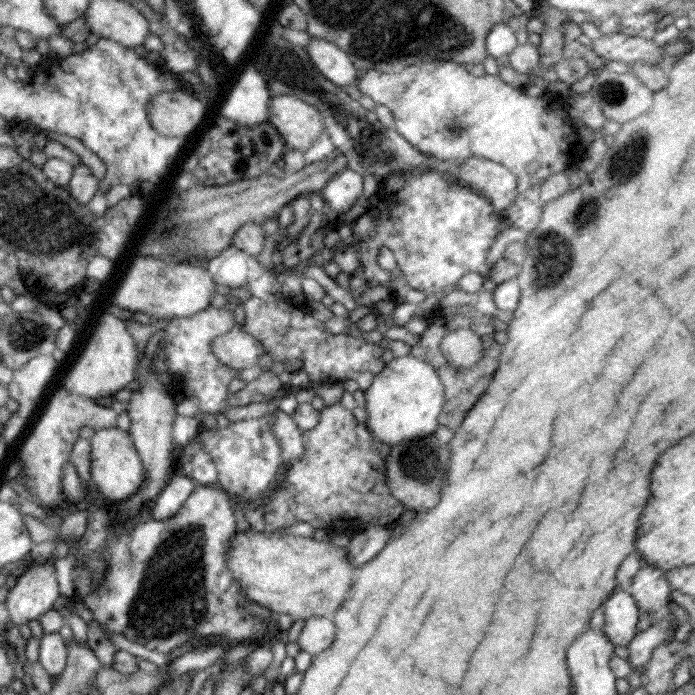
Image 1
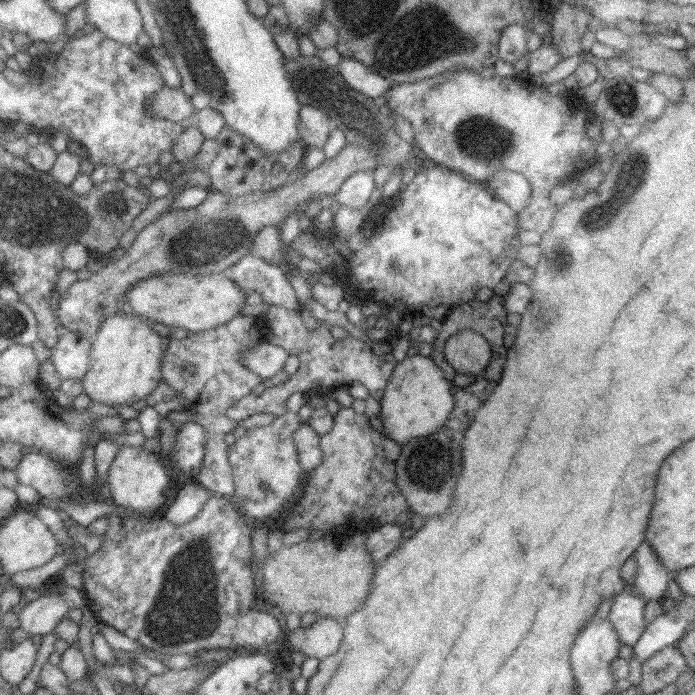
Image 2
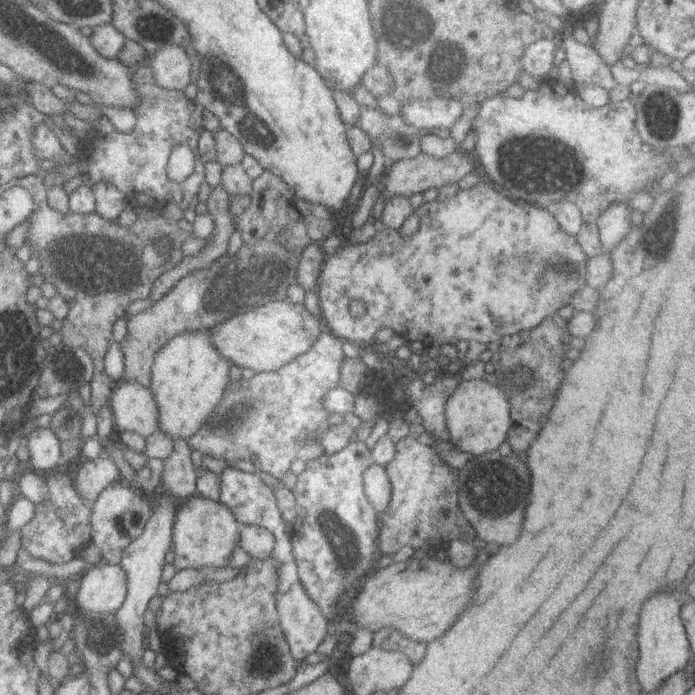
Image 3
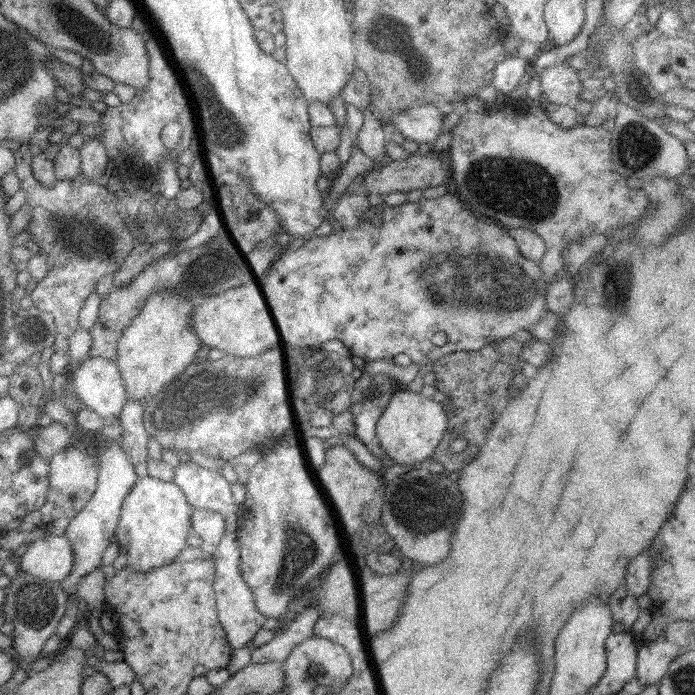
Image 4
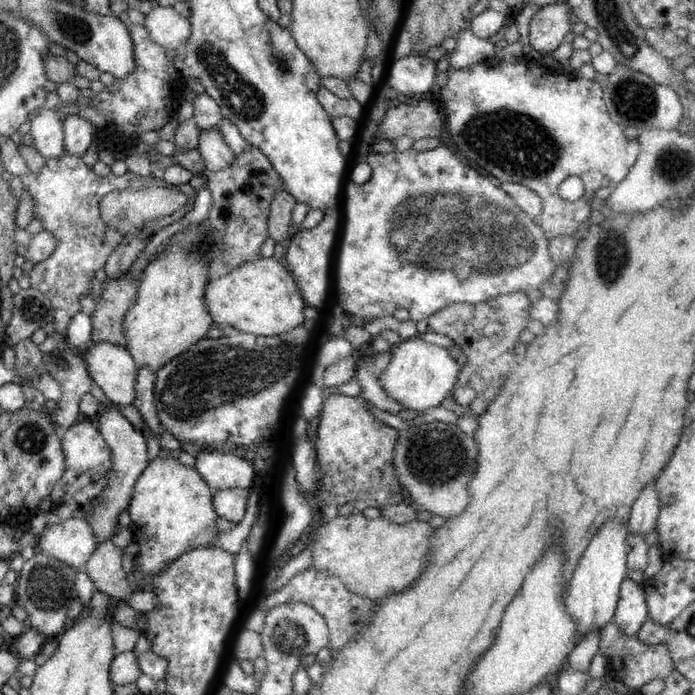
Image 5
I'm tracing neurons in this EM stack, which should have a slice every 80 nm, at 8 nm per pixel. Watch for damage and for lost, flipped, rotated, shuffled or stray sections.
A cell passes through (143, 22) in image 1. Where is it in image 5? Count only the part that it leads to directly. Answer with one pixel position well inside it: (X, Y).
(165, 28)

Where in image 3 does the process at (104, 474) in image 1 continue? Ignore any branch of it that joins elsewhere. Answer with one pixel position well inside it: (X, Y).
(206, 532)

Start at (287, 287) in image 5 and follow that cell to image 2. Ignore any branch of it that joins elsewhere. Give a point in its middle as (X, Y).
(198, 303)

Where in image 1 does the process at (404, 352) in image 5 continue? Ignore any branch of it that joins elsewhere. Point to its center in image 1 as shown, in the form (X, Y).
(404, 403)

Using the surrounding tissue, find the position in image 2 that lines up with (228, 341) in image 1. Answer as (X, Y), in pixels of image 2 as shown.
(244, 350)

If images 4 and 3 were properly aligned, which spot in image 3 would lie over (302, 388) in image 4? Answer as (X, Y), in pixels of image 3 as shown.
(367, 382)

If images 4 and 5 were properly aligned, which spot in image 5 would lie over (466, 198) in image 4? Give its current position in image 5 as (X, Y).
(452, 151)

